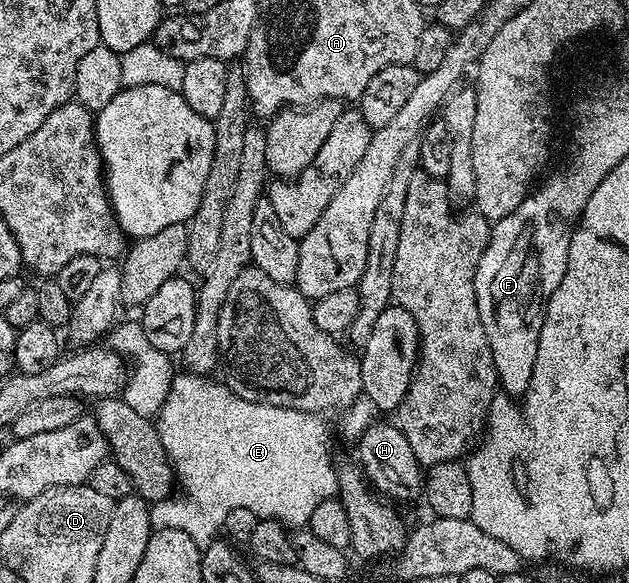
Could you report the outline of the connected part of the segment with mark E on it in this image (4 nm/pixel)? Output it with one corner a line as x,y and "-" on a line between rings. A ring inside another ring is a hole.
141,321
115,325
109,331
109,338
109,349
121,354
128,363
126,387
120,397
139,416
153,419
154,414
158,414
156,425
160,444
164,444
164,452
168,452
168,460
174,465
177,485
186,489
186,498
171,496
151,505
150,524
154,530
183,530
196,540
198,547
205,548
215,541
217,534
214,533
222,530
224,516
228,516
232,508
249,508
260,516
302,514
302,518
308,520
312,516
312,506
337,495
338,484
333,477
318,478
322,458
330,454
330,442
322,438
326,434
326,426
322,423
325,421
319,415
244,400
221,381
213,382
210,376
181,372
174,378
171,355
148,344

